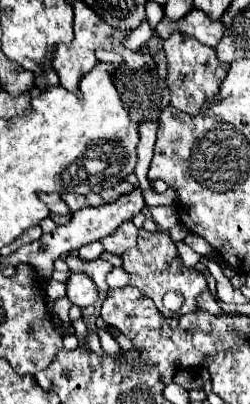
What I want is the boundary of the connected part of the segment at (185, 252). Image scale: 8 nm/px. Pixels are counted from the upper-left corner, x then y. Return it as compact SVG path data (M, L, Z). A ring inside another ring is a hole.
M175 241L175 245L177 245L179 257L181 257L181 261L183 261L183 265L185 265L185 267L195 267L195 265L199 263L201 255L199 255L199 253L195 253L195 251L185 243L185 241Z

